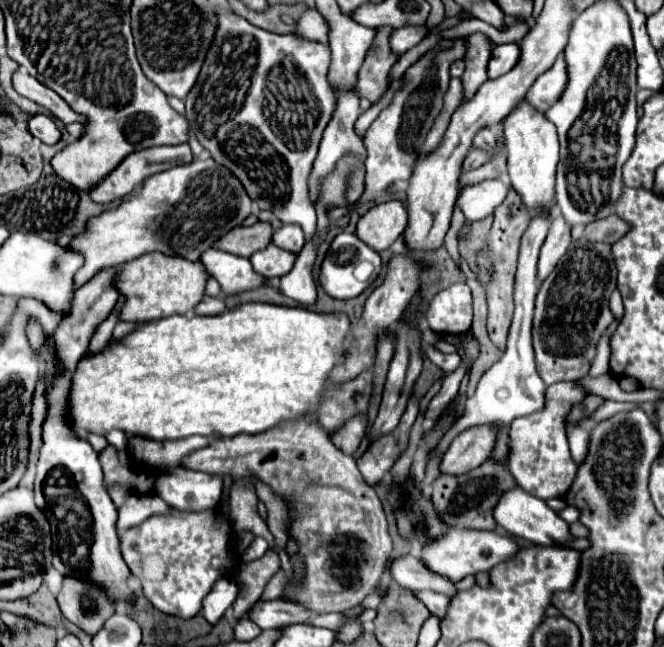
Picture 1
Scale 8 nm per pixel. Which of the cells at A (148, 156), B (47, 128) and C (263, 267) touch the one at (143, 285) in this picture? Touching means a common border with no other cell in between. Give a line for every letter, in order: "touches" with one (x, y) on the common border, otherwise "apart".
A: apart
B: apart
C: apart

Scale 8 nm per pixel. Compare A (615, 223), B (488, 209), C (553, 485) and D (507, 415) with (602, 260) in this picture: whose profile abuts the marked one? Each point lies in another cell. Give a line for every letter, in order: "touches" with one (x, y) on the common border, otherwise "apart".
A: touches (595, 241)
B: apart
C: touches (561, 381)
D: touches (531, 340)

